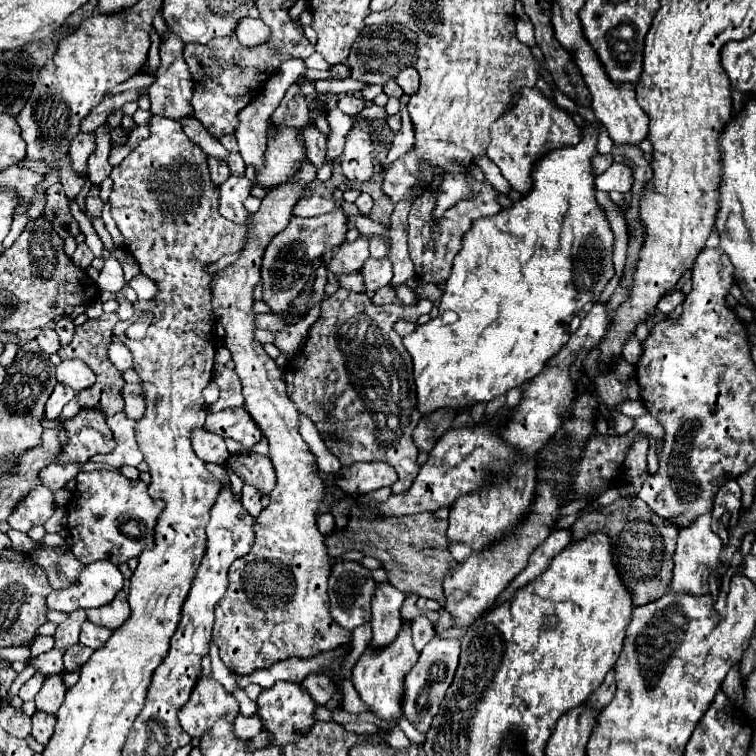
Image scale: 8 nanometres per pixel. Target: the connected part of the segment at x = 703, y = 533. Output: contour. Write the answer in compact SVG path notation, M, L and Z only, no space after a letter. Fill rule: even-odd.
M705 514L701 518L697 518L697 522L685 530L679 530L679 538L677 538L677 548L673 554L673 578L671 584L667 588L667 592L671 594L691 594L691 596L703 596L709 594L709 574L713 568L717 568L717 560L719 560L719 552L721 552L723 544L719 540L719 536L711 530L711 514Z

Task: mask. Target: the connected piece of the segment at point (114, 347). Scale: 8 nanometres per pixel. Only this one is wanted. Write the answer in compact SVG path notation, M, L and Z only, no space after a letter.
M113 340L113 344L109 344L109 348L107 348L107 356L109 356L109 360L111 360L111 364L117 368L117 370L131 370L131 366L133 366L133 360L131 360L131 356L129 356L129 350L121 344L121 342L117 342L117 340Z

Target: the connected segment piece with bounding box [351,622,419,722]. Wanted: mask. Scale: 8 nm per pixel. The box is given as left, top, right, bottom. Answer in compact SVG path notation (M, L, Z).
M403 622L397 638L391 644L387 644L385 648L373 648L371 644L367 644L367 650L361 654L361 658L353 666L351 682L359 698L367 702L373 708L373 714L379 716L381 720L393 722L403 716L401 712L403 678L405 678L405 672L409 672L409 668L413 668L413 664L417 662L417 656L419 654L413 648L413 640L411 640L411 622Z

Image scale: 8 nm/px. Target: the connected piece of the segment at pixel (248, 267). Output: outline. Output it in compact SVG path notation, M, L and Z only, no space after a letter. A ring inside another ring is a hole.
M289 184L289 188L277 188L277 192L269 192L261 200L259 212L251 214L251 222L247 226L247 242L241 250L241 256L235 264L217 272L213 280L213 312L217 320L225 328L225 348L231 350L235 372L243 382L245 410L255 420L261 434L269 440L269 458L277 474L277 482L273 492L269 494L269 506L255 520L255 544L247 556L235 560L229 570L229 588L223 600L215 606L215 624L213 624L213 642L219 646L219 656L223 664L241 676L247 676L259 668L269 668L275 662L295 658L315 658L317 654L347 648L351 650L353 632L341 628L329 614L329 596L327 596L327 580L331 572L331 556L325 548L325 536L317 530L315 514L319 502L323 498L323 480L319 478L317 460L309 450L307 442L299 434L299 410L289 400L285 392L285 376L283 370L275 364L275 360L263 350L263 346L255 340L255 312L253 312L253 288L261 280L261 258L267 244L277 236L291 220L293 204L297 202L297 188Z

